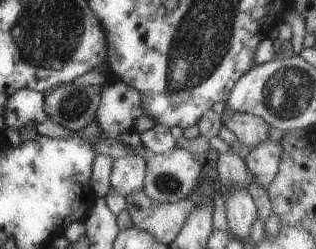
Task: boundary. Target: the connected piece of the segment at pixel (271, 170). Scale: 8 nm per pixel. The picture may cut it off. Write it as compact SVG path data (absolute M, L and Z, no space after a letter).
M266 139L257 143L243 160L253 179L262 188L266 188L277 174L280 154L278 143Z

